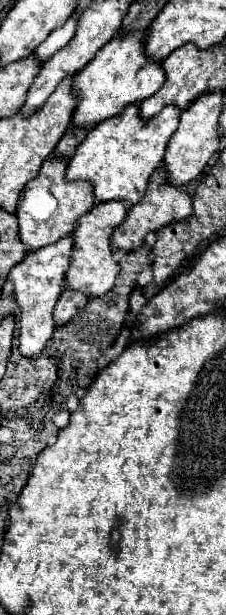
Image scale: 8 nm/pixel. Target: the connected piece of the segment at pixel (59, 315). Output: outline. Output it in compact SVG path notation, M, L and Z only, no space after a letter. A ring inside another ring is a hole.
M64 289L58 303L56 303L56 309L54 309L54 321L56 325L64 325L68 323L80 309L84 309L88 297L80 291L74 291L74 289Z

